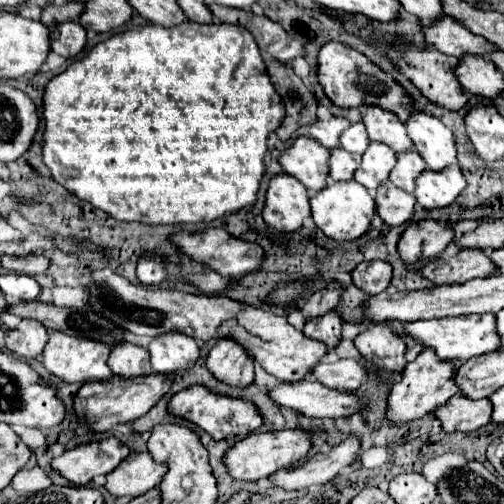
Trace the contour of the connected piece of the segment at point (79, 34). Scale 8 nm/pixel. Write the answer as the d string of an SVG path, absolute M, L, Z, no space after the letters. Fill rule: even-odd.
M66 21L58 25L52 37L52 51L62 57L76 57L86 47L86 29L78 21Z

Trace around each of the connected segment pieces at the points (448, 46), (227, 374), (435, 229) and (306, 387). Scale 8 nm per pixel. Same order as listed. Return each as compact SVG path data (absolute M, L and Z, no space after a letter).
M442 17L442 21L434 23L432 27L422 27L422 33L430 47L436 47L438 51L454 55L458 59L468 53L484 57L498 51L494 43L480 35L470 33L462 23L454 21L452 17Z
M232 339L218 341L206 357L208 371L230 387L248 387L254 381L254 359Z
M422 219L416 225L408 225L406 231L402 233L398 241L398 255L404 263L420 263L420 261L430 261L438 257L446 245L454 239L454 231L446 223L438 223L434 219Z
M302 379L302 383L280 383L266 391L278 405L296 409L304 417L314 419L348 417L364 407L358 397L322 387L316 379Z

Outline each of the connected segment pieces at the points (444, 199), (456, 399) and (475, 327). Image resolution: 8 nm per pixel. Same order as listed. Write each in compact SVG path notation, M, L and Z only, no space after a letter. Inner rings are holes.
M458 165L446 171L424 171L416 181L416 201L422 209L448 207L464 191L466 179Z
M454 395L446 401L446 405L434 411L436 419L442 425L444 433L454 431L476 431L482 425L490 423L490 401L488 399L466 399L462 395Z
M494 313L482 315L458 315L458 317L440 317L440 319L420 319L404 323L404 335L412 337L416 343L434 349L436 357L442 361L466 361L476 355L496 351L500 341L494 327Z

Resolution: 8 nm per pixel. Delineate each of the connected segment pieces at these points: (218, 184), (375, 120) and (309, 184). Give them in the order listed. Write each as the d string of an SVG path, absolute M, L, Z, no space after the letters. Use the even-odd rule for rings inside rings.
M182 23L172 29L160 25L146 25L132 29L112 39L98 43L84 59L72 63L64 73L54 77L46 85L44 93L44 163L52 171L56 183L60 183L68 193L76 195L82 201L88 201L96 209L106 211L120 221L140 221L140 223L202 223L214 221L224 215L238 213L244 207L252 207L258 197L260 179L264 175L264 155L268 151L268 137L282 125L286 111L282 107L282 97L274 91L274 85L268 79L266 65L262 61L260 49L254 43L250 31L238 25L228 23Z
M368 107L362 119L372 141L386 143L396 153L406 153L414 149L414 143L408 137L404 123L396 115L390 115L390 111L384 111L380 107Z
M300 137L288 151L282 153L280 165L284 167L284 173L296 177L310 193L318 193L328 185L328 159L330 151L326 147L314 139Z

